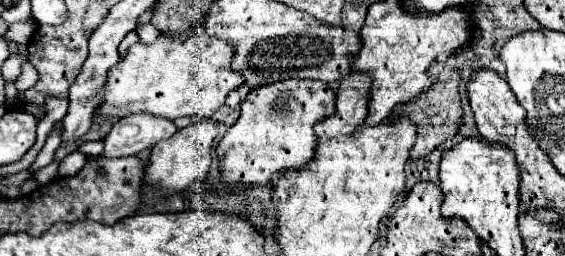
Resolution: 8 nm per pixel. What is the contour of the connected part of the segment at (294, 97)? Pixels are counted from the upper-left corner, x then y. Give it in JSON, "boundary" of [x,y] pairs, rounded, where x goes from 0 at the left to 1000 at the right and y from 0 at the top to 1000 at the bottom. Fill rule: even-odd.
{"boundary":[[[503,313],[488,328],[471,328],[442,352],[435,391],[425,406],[425,461],[389,547],[382,602],[389,633],[389,703],[393,711],[428,711],[428,719],[474,719],[488,680],[517,656],[527,664],[545,648],[559,609],[563,531],[556,492],[573,469],[595,422],[595,359],[588,328],[573,328],[566,313]]]}

